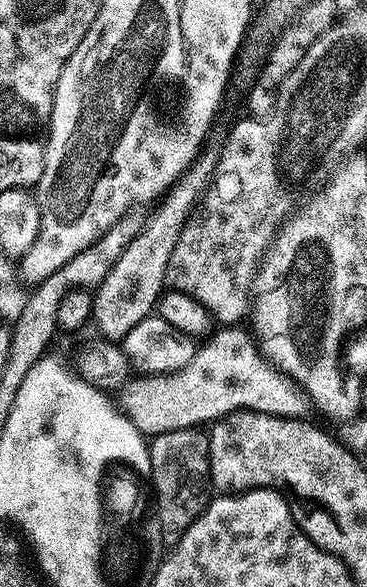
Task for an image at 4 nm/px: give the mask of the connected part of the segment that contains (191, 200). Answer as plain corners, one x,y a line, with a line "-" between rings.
218,148
200,149
193,163
189,163
186,171
150,210
151,218
141,225
129,247
125,247
124,254
117,259
113,269
94,290
93,323
107,336
104,338
108,342
122,342
123,337
129,335
129,331
133,331
137,323
141,323
141,319
152,316
159,296
165,292
167,268
169,259
173,255
173,247
177,247
185,223
191,218
211,185
211,177
215,174
219,162
219,152

